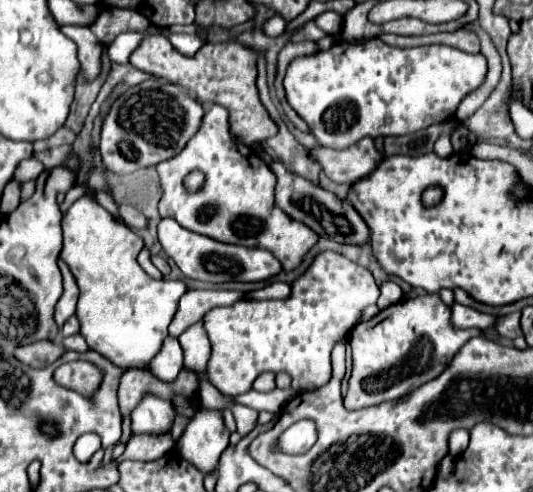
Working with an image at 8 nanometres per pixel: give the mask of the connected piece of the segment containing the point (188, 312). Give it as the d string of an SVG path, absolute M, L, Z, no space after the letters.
M188 290L178 306L178 312L170 324L170 336L178 338L186 328L196 324L208 308L214 306L224 306L224 304L234 304L244 298L245 294L236 290Z

